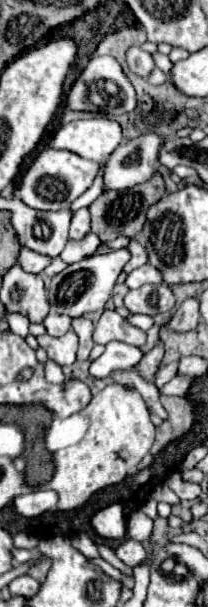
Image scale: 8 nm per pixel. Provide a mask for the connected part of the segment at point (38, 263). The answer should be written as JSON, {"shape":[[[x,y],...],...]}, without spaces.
{"shape":[[[21,248],[19,258],[17,258],[17,264],[19,264],[25,272],[31,272],[31,274],[43,272],[43,268],[45,268],[49,262],[51,262],[49,256],[39,256],[37,252],[31,252],[29,248]]]}

